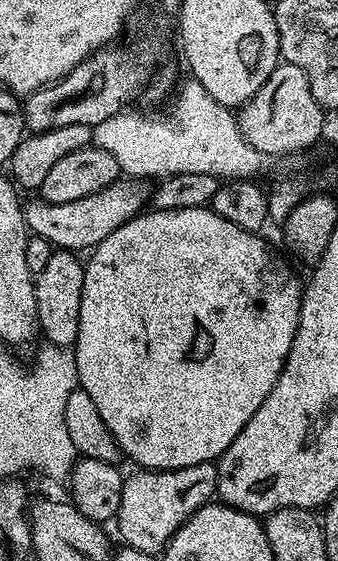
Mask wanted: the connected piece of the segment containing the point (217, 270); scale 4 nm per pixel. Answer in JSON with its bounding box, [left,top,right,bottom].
[77,207,302,469]

